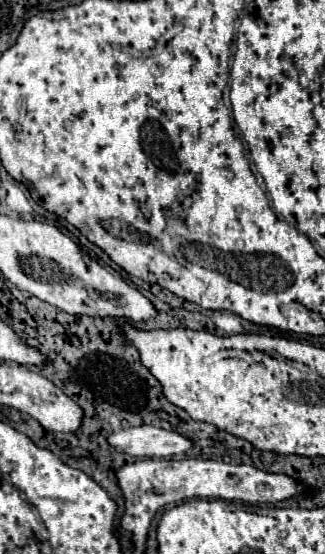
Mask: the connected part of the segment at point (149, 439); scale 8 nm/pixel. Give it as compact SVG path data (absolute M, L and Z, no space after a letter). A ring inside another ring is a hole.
M145 424L113 432L107 436L107 442L135 458L171 458L181 456L191 448L189 438Z

